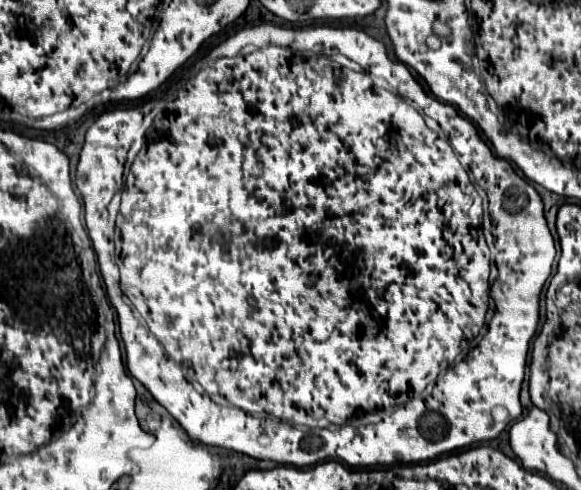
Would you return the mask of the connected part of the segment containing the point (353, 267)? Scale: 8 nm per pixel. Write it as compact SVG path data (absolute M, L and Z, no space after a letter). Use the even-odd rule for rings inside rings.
M261 22L261 23L258 23L258 24L255 24L255 25L252 25L252 26L245 26L245 27L244 27L244 28L242 28L242 29L241 29L241 30L239 30L239 31L238 31L238 32L237 32L237 33L236 33L236 34L234 34L234 35L233 35L233 36L231 36L231 37L230 37L230 38L228 38L228 39L227 39L227 40L225 40L225 41L223 41L223 42L222 42L222 43L220 43L220 44L218 44L218 45L217 45L217 46L216 46L216 47L214 47L214 49L213 49L213 50L212 50L212 51L211 51L211 54L212 54L212 55L213 55L213 57L214 57L214 58L216 58L216 62L214 62L214 64L212 64L212 66L206 66L206 68L202 68L202 70L200 70L200 72L198 72L198 74L194 74L194 76L192 76L192 78L190 78L190 80L186 80L186 82L184 82L184 84L182 84L182 86L180 86L180 88L178 88L178 90L176 90L176 94L174 94L174 100L172 100L172 102L170 102L170 104L168 104L168 108L164 108L164 110L162 110L162 112L158 112L158 114L156 114L156 118L154 118L154 122L152 122L152 126L150 126L150 128L148 128L148 130L146 130L146 142L144 142L144 146L142 146L142 148L141 148L141 146L140 146L140 145L139 145L139 146L138 146L138 145L137 145L137 144L136 144L136 145L134 145L134 146L132 146L132 140L134 140L134 134L136 134L136 132L138 132L138 128L140 128L140 126L142 126L142 120L144 120L144 116L138 116L138 114L140 114L140 112L138 112L138 108L118 108L118 110L112 110L112 112L106 112L106 114L102 114L102 116L100 116L100 118L98 118L98 120L96 120L96 122L94 122L94 124L92 124L92 126L90 126L90 128L88 128L88 132L86 132L86 140L84 140L84 146L82 146L82 152L80 152L80 162L78 162L78 168L76 168L76 188L78 188L78 190L80 190L80 196L82 196L82 202L84 202L84 212L86 212L86 214L84 214L84 216L86 216L86 228L88 228L88 234L90 234L90 240L92 240L92 246L94 246L94 250L96 250L96 256L98 256L98 266L100 266L100 274L102 274L102 278L104 278L104 286L106 286L106 294L108 294L108 298L110 298L110 304L112 304L112 306L114 306L114 310L116 310L116 314L118 314L118 326L120 326L120 336L122 336L122 342L124 342L124 348L126 348L126 364L128 364L128 370L130 370L130 374L132 374L132 376L134 376L134 378L136 378L136 380L140 380L140 382L142 382L142 384L144 384L144 386L146 386L146 390L148 390L148 392L150 392L150 394L152 394L152 396L154 396L154 400L156 400L156 402L160 402L160 404L162 404L162 406L164 406L164 408L166 408L166 410L168 410L168 412L170 412L170 414L172 414L172 416L174 416L174 418L176 418L176 420L178 420L178 424L180 424L180 426L182 426L182 428L184 428L184 430L186 430L186 432L188 432L188 436L192 436L192 440L198 440L198 442L200 442L200 444L206 444L206 446L218 446L218 448L226 448L226 450L234 450L234 452L240 452L240 454L246 454L246 456L252 456L252 458L258 458L258 460L272 460L272 462L278 462L278 464L292 464L292 466L296 466L296 468L306 468L306 466L312 466L312 464L316 464L316 462L322 462L322 460L340 460L340 462L346 462L346 464L350 464L350 466L362 466L362 468L366 468L366 466L398 466L398 464L416 464L416 462L426 462L426 460L434 460L434 458L438 458L438 456L442 456L442 454L448 454L448 452L454 452L454 450L460 450L460 448L468 448L468 446L472 446L472 444L476 444L476 442L482 442L482 440L492 440L492 438L496 438L496 436L498 436L498 434L500 434L500 432L502 432L502 430L504 430L504 428L506 428L506 422L494 422L494 418L492 418L492 408L494 408L494 406L504 406L504 408L506 408L506 410L508 410L508 420L516 420L516 418L518 418L518 416L520 416L520 414L522 414L522 408L520 408L520 384L522 384L522 380L524 380L524 370L526 370L526 356L528 356L528 348L530 348L530 340L532 340L532 338L534 338L534 334L536 334L536 326L538 326L538 300L540 300L540 292L542 292L542 286L544 286L544 282L546 282L546 280L548 280L548 276L550 276L550 270L552 270L552 262L554 262L554 256L556 256L556 248L554 248L554 238L552 238L552 234L550 234L550 230L548 230L548 224L546 224L546 218L544 218L544 206L542 206L542 200L540 200L540 196L538 196L538 192L536 192L536 190L534 190L534 188L532 188L532 184L528 184L528 182L526 182L526 180L524 180L524 178L522 178L522 176L518 176L518 174L516 174L516 172L514 172L514 168L512 168L512 164L510 164L510 162L508 162L508 160L504 160L504 158L498 158L498 156L494 156L494 154L492 154L492 150L490 150L490 146L488 146L488 144L486 144L486 142L484 142L484 140L482 140L482 136L480 136L480 134L478 134L478 130L476 130L476 126L474 126L474 124L472 124L472 122L470 122L470 120L466 120L466 118L464 118L464 116L462 116L462 114L460 114L460 112L458 112L458 110L456 110L456 108L454 108L454 106L450 106L450 104L446 104L446 102L440 102L440 100L436 100L436 98L434 98L434 96L430 96L430 94L428 94L428 92L426 92L426 90L424 90L424 86L422 86L422 84L420 84L420 82L418 82L418 80L416 80L416 78L414 78L414 76L412 76L412 74L410 74L410 68L408 68L408 66L406 66L406 64L402 64L402 62L394 62L394 60L390 60L390 56L388 56L388 50L386 50L386 46L384 46L384 44L382 44L382 42L378 42L378 40L376 40L376 38L372 38L372 36L368 36L368 34L367 34L367 33L366 33L366 32L364 32L364 31L363 31L363 30L362 30L362 29L357 29L357 28L356 28L356 27L333 27L333 26L325 26L325 25L324 25L324 26L314 26L314 27L313 27L313 26L306 26L306 27L298 27L298 28L309 28L309 29L305 29L305 30L295 30L295 29L287 29L287 27L284 27L284 26L280 26L280 25L275 25L275 24L273 24L273 23L270 23L270 22ZM334 54L342 54L342 56L346 56L346 58L348 58L348 60L354 60L354 62L356 62L356 64L358 64L358 66L360 66L360 70L352 70L352 68L346 68L346 66L342 66L342 64L338 64L338 62L336 62L336 60L332 60L332 56L334 56ZM120 112L134 112L134 128L120 128ZM422 114L426 114L426 116L430 116L430 118L434 118L434 120L436 120L436 122L438 122L438 124L440 124L440 128L442 128L442 132L444 132L444 134L446 134L446 136L444 136L444 138L440 138L440 136L438 136L438 134L436 134L436 132L434 132L434 130L430 130L430 128L428 128L428 126L426 126L426 122L424 122L424 118L422 118ZM124 162L126 162L126 163L125 163L125 174L126 174L126 175L127 175L127 174L128 174L128 173L129 173L129 172L130 172L130 170L132 170L132 176L134 176L134 178L128 178L128 182L124 182L124 186L122 186L122 172L124 172ZM466 168L470 168L470 172L472 172L472 174L474 174L474 178L476 178L476 181L477 181L477 183L478 183L478 184L479 184L479 185L480 185L480 186L482 186L482 188L484 188L484 190L486 190L486 194L487 194L487 198L488 198L488 208L487 208L487 210L486 210L486 211L485 211L485 215L483 215L483 223L482 223L482 198L480 198L480 194L478 194L478 192L476 192L476 188L474 188L474 184L472 184L472 182L470 182L470 176L468 176L468 172L466 172ZM490 294L491 294L491 297L492 297L492 300L494 300L494 304L496 304L496 312L494 312L494 318L492 318L492 317L493 317L493 310L492 310L492 309L489 309L489 310L488 310L488 302L490 302ZM486 310L488 310L488 311L487 311L487 313L486 313L486 315L485 315L485 321L486 321L486 322L489 322L489 321L490 321L490 320L491 320L491 319L492 319L492 322L490 322L490 326L488 326L488 332L486 332L486 336L484 336L484 338L482 338L482 337L483 337L483 335L479 335L479 336L478 336L478 334L483 334L483 333L484 333L484 332L485 332L485 329L484 329L484 328L483 328L483 329L482 329L482 326L484 326L484 312L486 312ZM468 344L470 344L470 345L472 345L472 347L475 347L475 346L476 346L476 348L474 348L474 350L470 350L470 352L468 352L468 358L464 358L464 360L462 360L462 362L458 362L458 364L456 364L456 366L454 366L454 368L448 368L448 366L450 366L450 364L452 364L452 362L454 362L454 360L456 360L456 356L458 356L458 354L460 354L460 352L462 352L462 350L464 350L464 348L468 348ZM376 410L392 410L392 414L390 414L390 416L388 416L388 418L384 418L384 420L382 420L382 422L380 422L380 424L358 424L358 418L362 418L362 416L366 416L366 414L370 414L370 412L376 412Z

